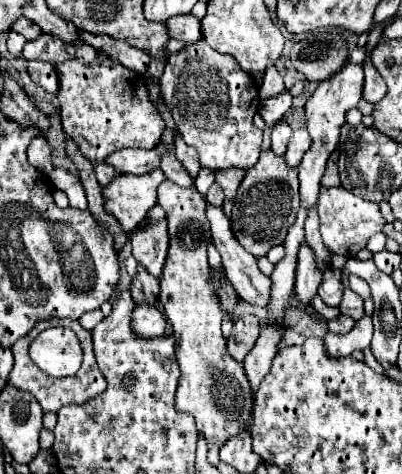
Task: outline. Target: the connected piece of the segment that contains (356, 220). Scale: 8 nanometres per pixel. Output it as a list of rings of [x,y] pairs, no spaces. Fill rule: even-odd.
[[[345,187],[321,189],[317,211],[319,211],[319,221],[321,221],[323,243],[333,253],[343,255],[343,257],[355,257],[361,249],[365,249],[369,237],[383,231],[383,225],[385,225],[385,219],[381,215],[377,203],[365,201],[365,199],[353,195],[351,191],[347,191]]]

